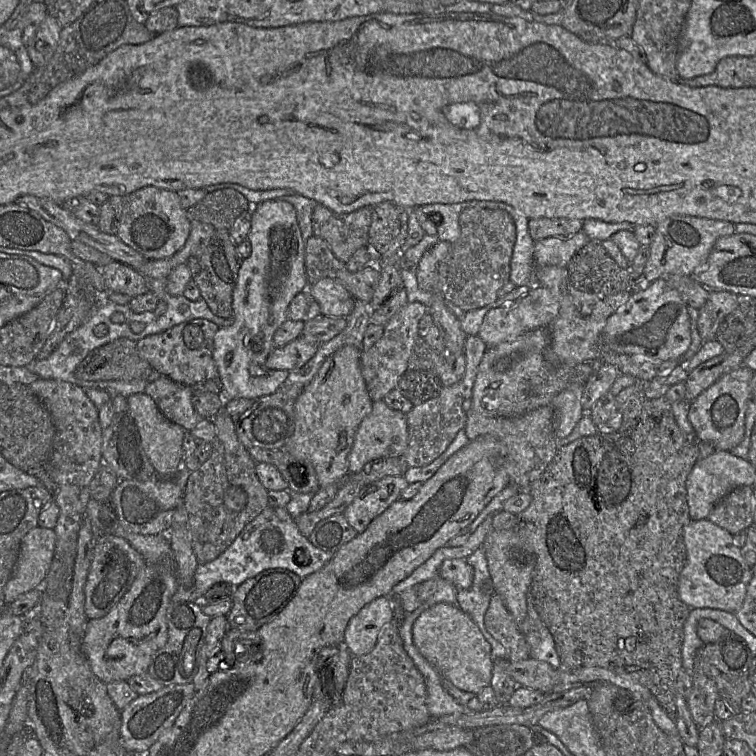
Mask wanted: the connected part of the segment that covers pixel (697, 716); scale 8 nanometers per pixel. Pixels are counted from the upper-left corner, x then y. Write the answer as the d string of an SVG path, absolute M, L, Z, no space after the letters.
M701 673L692 674L693 686L687 699L693 721L698 728L704 728L715 718L715 703L719 699L716 684Z

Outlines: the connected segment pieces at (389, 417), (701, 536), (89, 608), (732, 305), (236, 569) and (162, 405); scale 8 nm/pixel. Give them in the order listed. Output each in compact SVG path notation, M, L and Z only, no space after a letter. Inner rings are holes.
M383 400L373 402L370 413L362 420L354 437L348 455L348 471L356 474L371 462L402 457L408 445L408 426L406 414L389 408Z
M706 518L686 524L683 539L687 559L678 581L680 599L692 609L710 608L736 613L746 595L751 567L745 562L741 548L734 544L733 535Z
M102 534L94 546L93 558L85 585L85 614L88 619L104 617L129 590L146 565L143 556L122 536Z
M710 291L706 303L699 309L697 331L704 342L715 339L721 321L739 305L736 294L728 291Z
M267 506L256 518L245 526L234 542L222 554L213 561L198 565L194 574L194 582L191 587L186 588L179 585L176 593L179 592L179 589L181 588L183 591L191 592L191 596L196 596L199 600L203 601L205 593L216 583L228 583L235 588L247 579L255 577L265 570L275 568L292 571L301 579L304 579L310 574L320 570L331 560L334 554L334 552L324 551L315 547L310 542L309 538L300 533L295 519L291 521L282 521L276 515L275 510Z
M162 375L148 382L144 393L154 400L168 420L188 432L206 420L193 407L191 400L193 392L190 386L177 383Z

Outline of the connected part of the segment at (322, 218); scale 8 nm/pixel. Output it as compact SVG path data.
M317 204L312 214L314 236L325 240L335 257L347 263L359 249L369 245L372 207L362 207L347 214L337 214Z

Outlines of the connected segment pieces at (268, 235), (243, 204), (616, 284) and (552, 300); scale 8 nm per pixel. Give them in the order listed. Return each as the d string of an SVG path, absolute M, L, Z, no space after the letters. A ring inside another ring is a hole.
M274 199L254 206L251 209L251 226L247 239L251 244L251 253L242 260L232 294L234 322L228 327L219 328L214 335L213 359L224 399L256 400L276 392L285 382L289 371L269 370L264 364L274 349L274 333L288 319L287 312L291 301L309 285L305 270L305 241L298 225L295 208L291 203Z
M222 188L209 192L195 205L186 209L189 221L212 225L215 229L228 230L236 218L250 210L250 203L237 190Z
M589 240L579 249L566 264L571 285L583 292L594 293L605 297L627 291L637 292L642 275L632 272L629 268L621 268L603 247L601 241Z
M530 285L525 295L505 305L490 309L484 316L478 331L478 336L486 344L487 348L495 347L503 342L511 341L523 333L539 327L548 327L556 318L559 311L559 303L551 291L543 286Z

